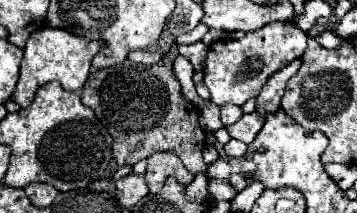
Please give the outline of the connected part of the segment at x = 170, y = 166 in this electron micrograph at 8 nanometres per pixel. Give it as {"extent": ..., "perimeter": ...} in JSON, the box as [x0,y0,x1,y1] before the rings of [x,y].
{"extent":[144,153,194,195],"perimeter":[[[152,153],[148,157],[148,169],[144,177],[148,183],[150,195],[156,195],[158,191],[162,191],[168,177],[176,177],[176,181],[182,185],[188,185],[194,179],[194,175],[188,173],[182,161],[176,159],[176,155],[172,153]]]}

